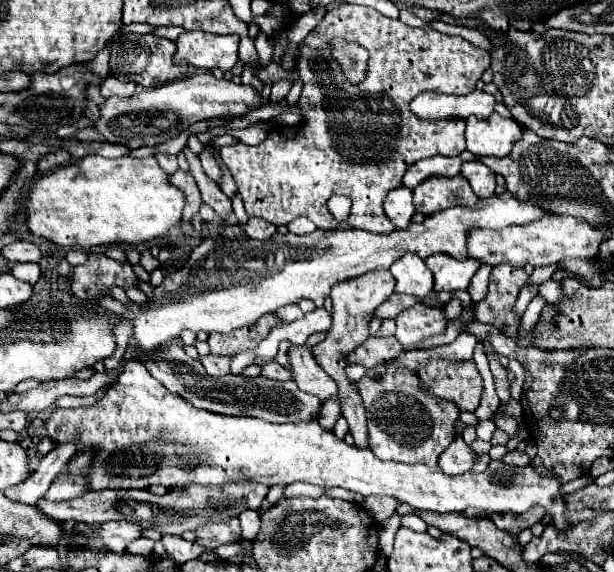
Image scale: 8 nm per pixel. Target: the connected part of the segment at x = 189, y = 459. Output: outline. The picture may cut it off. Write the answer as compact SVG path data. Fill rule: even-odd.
M126 360L122 366L120 380L106 392L106 396L90 408L76 410L54 410L46 420L46 430L52 440L58 444L68 442L76 434L80 434L78 444L84 450L88 444L98 448L98 456L94 458L88 474L88 490L128 490L128 488L148 488L154 484L162 484L166 488L188 486L188 484L228 484L228 482L258 482L268 488L276 484L292 484L292 482L310 482L320 488L346 488L360 496L392 496L400 502L410 504L416 510L430 512L464 512L466 508L480 508L482 512L526 512L532 506L546 508L554 520L552 524L558 528L568 528L580 520L590 520L598 512L586 508L582 512L570 512L566 516L564 494L560 494L560 482L548 474L540 476L532 466L526 468L510 468L502 460L492 460L482 474L464 472L458 476L446 476L438 466L430 468L424 464L400 464L400 462L382 462L370 450L362 450L356 446L348 446L344 440L338 440L334 432L322 428L316 420L312 422L296 422L296 424L270 424L260 418L246 416L222 416L208 410L194 408L182 396L168 392L158 380L154 380L142 362Z

